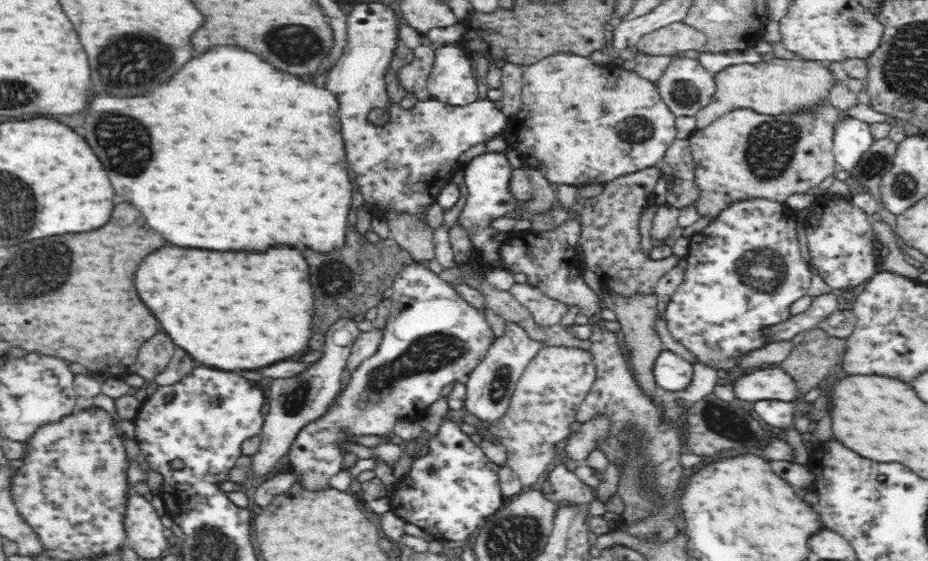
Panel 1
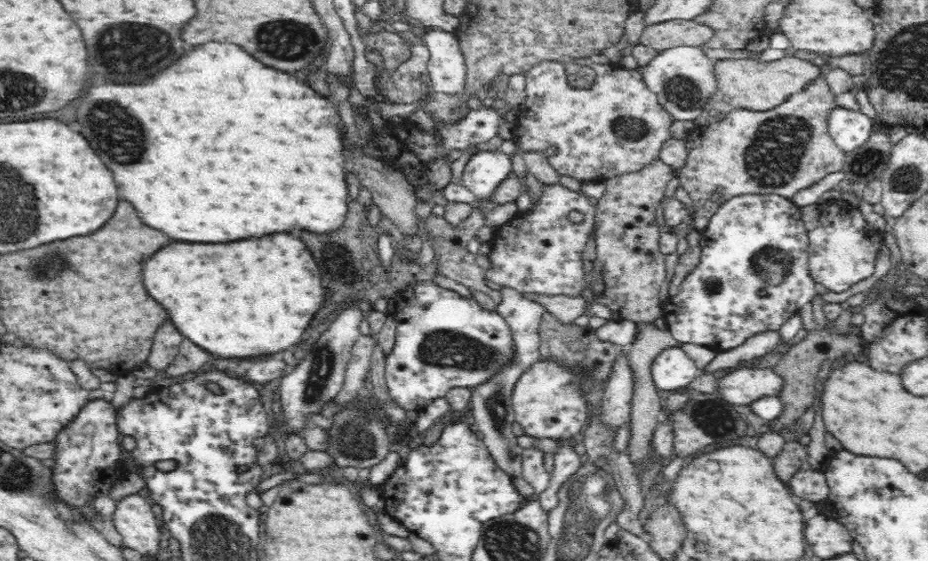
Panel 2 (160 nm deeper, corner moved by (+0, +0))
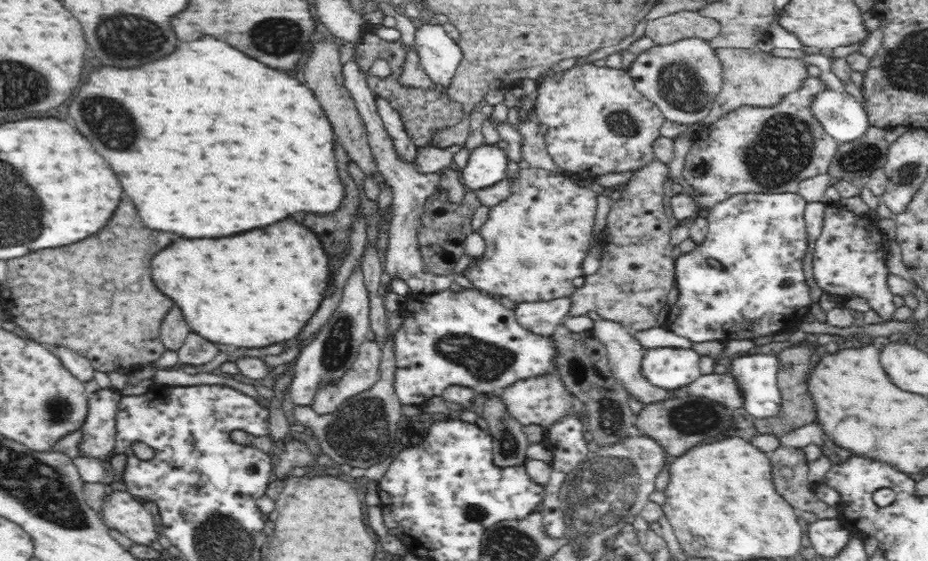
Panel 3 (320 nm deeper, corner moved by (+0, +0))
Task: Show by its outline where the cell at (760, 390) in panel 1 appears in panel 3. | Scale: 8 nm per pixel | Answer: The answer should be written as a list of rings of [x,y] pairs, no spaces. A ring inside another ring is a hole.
[[[729,371],[723,374],[701,374],[700,378],[681,389],[676,389],[675,392],[702,397],[731,410],[742,407],[744,400],[744,392],[741,392],[736,376]]]

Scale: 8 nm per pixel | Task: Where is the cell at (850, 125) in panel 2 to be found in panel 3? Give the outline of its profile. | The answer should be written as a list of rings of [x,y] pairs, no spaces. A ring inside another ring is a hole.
[[[826,89],[814,95],[812,111],[816,120],[838,144],[850,143],[852,140],[861,139],[861,136],[870,127],[870,121],[864,105],[857,102],[854,96],[847,91],[836,92],[836,90]]]

